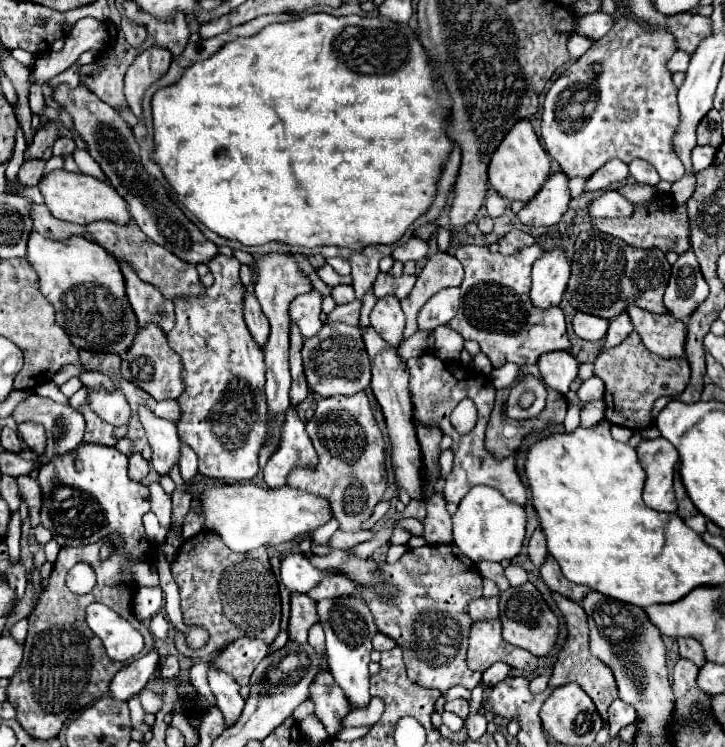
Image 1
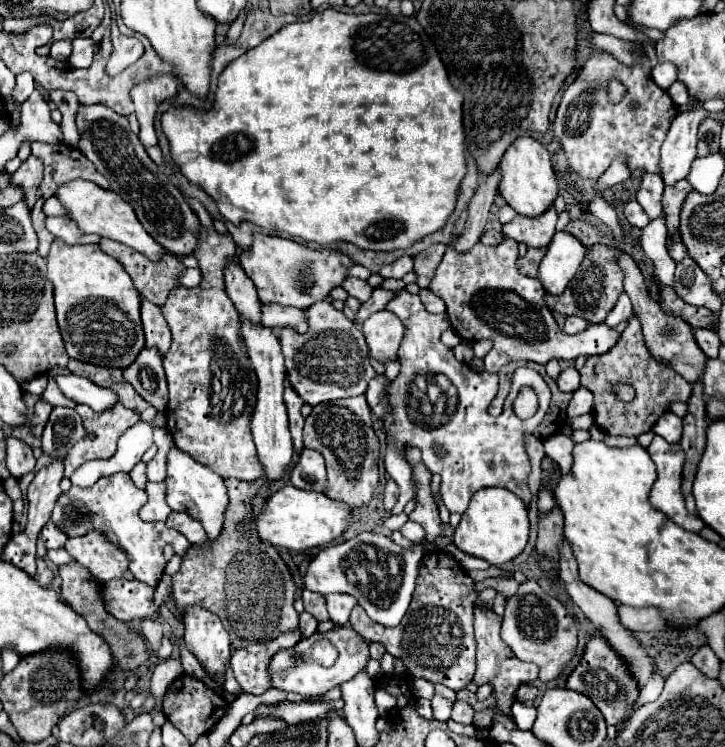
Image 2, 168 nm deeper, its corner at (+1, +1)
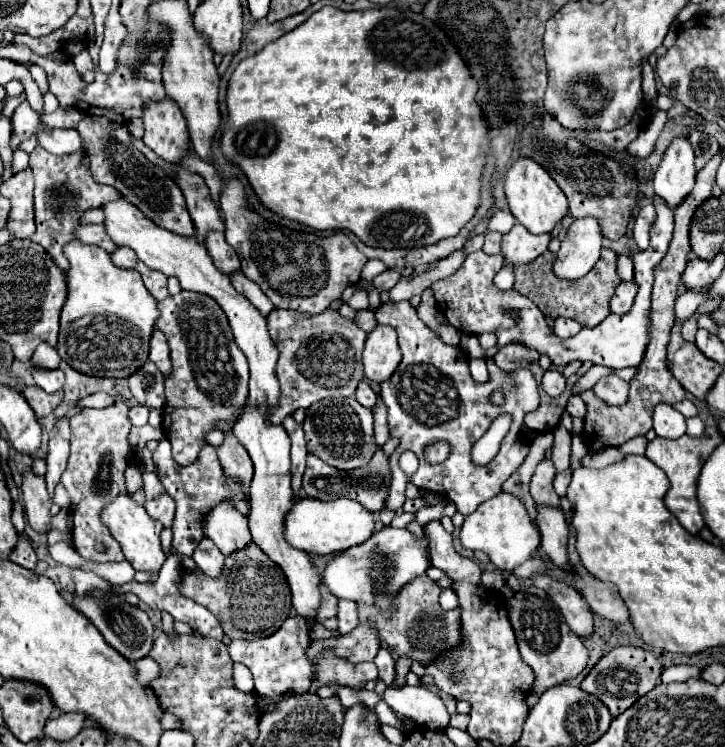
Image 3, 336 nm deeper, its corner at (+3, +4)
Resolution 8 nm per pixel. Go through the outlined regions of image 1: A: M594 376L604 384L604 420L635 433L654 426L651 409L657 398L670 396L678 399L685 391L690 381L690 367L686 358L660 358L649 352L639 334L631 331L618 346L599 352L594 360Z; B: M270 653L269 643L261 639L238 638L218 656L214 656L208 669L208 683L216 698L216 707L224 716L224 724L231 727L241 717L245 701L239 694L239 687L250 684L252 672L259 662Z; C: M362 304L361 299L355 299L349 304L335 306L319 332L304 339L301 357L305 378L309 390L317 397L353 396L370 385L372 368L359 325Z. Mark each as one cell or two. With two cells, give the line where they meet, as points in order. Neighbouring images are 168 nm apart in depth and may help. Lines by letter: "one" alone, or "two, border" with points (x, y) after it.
A: one
B: two, border (212, 663), (226, 671), (240, 685)
C: two, border (328, 322), (342, 321), (359, 327)

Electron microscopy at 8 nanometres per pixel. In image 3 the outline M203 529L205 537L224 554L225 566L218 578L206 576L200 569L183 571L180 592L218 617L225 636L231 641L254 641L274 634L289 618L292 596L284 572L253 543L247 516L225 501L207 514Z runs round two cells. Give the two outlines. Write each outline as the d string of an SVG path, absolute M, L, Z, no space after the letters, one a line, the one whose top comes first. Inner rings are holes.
M225 501L207 514L203 523L205 537L212 540L225 557L253 544L247 516Z
M255 543L225 557L225 566L218 578L206 576L200 569L183 571L179 590L218 617L225 636L231 641L267 638L280 629L293 607L284 572Z

